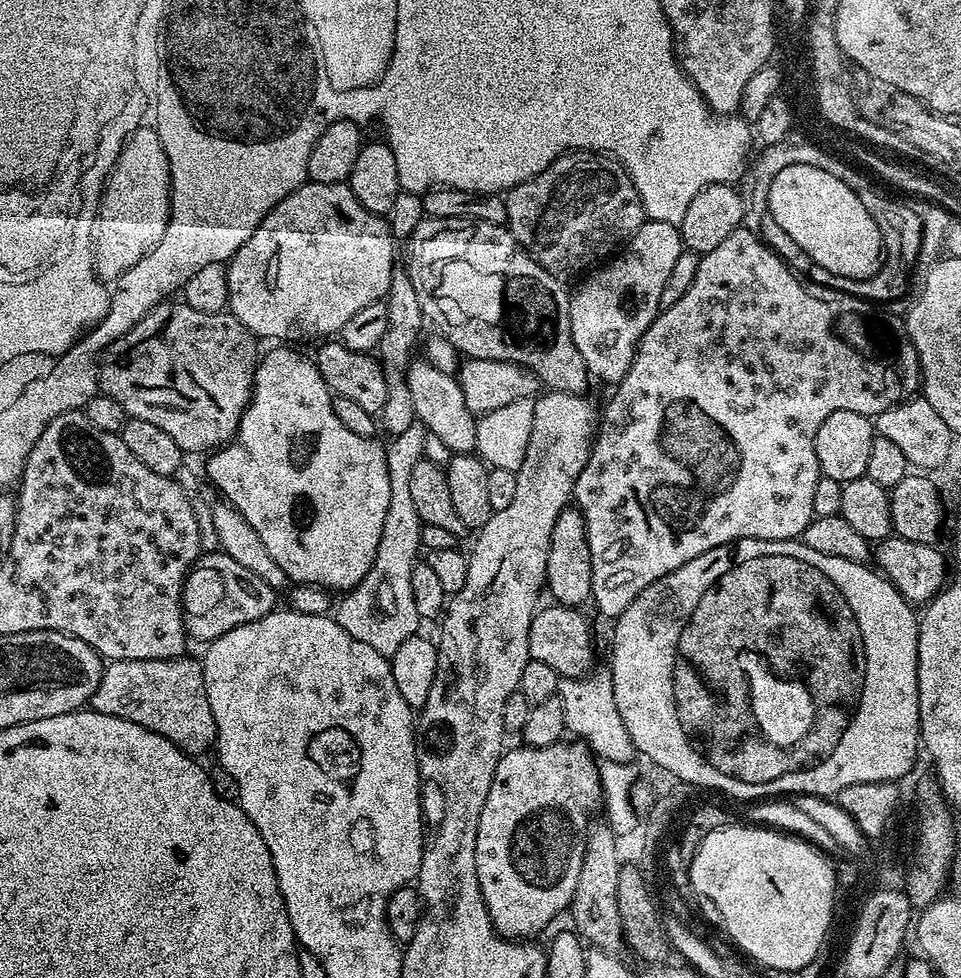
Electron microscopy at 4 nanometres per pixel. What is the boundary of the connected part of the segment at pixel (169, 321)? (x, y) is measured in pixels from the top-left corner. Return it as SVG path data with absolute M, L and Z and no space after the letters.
M165 302L151 308L126 335L119 336L113 344L104 349L102 363L98 368L98 388L103 395L114 398L114 402L118 402L118 406L122 406L122 410L126 410L129 418L145 420L154 426L158 426L158 430L164 431L165 434L170 434L170 438L174 438L174 442L178 442L178 446L185 454L192 454L192 452L208 454L227 444L235 436L242 414L248 409L248 402L252 399L252 383L256 377L256 365L258 363L256 344L258 344L258 340L250 330L246 330L246 326L242 326L242 322L238 322L236 316L233 316L227 310L222 312L203 312L202 310L194 310L183 302L172 303L176 302Z

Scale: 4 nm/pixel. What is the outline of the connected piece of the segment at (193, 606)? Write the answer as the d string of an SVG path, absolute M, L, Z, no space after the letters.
M217 550L204 555L201 555L200 559L196 561L188 570L188 577L184 579L184 630L189 637L192 636L196 640L204 640L203 642L211 642L218 639L222 634L226 634L230 630L234 630L234 626L242 626L246 622L254 622L255 620L261 620L266 614L270 614L277 607L276 598L278 598L278 592L272 589L270 586L263 581L262 578L258 577L257 574L252 574L245 566L240 566L238 562L234 562L234 559L230 558L222 552Z

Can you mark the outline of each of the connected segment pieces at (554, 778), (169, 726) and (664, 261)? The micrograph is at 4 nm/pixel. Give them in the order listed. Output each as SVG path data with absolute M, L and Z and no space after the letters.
M561 742L542 746L541 748L520 748L509 747L501 756L498 766L492 775L490 782L490 794L486 794L486 802L482 806L482 814L478 818L478 838L474 846L474 862L478 870L478 886L482 890L482 898L486 902L486 910L492 919L492 927L495 928L499 936L506 940L517 942L527 941L529 938L536 938L536 935L559 914L560 911L567 909L572 903L572 895L578 886L578 874L582 874L582 858L586 854L586 842L590 825L593 823L592 815L598 813L602 808L603 788L600 785L599 770L600 765L597 757L593 756L588 750L587 744L583 742Z
M185 654L175 660L113 660L102 674L102 682L98 682L98 690L94 690L90 701L91 711L110 714L118 718L126 718L130 722L138 722L138 726L146 726L154 734L162 734L174 746L178 746L189 756L196 758L213 747L216 743L216 723L214 714L210 714L210 698L206 698L206 682L204 666L199 659L191 660Z
M646 220L628 241L627 248L628 252L620 258L599 265L588 274L590 276L585 275L579 281L581 284L576 292L574 290L571 293L568 305L571 337L574 338L574 344L578 347L578 352L582 354L582 358L587 364L589 375L593 379L598 378L610 383L610 386L620 383L629 372L642 334L659 315L662 289L666 280L670 278L670 273L674 270L674 263L684 251L679 227L657 220Z

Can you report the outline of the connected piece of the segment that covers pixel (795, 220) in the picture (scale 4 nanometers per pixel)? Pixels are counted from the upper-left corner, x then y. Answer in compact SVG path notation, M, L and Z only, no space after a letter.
M808 164L786 166L786 170L781 170L774 182L770 182L766 212L774 218L774 222L778 222L778 226L782 226L782 230L786 230L789 238L800 241L800 248L807 248L832 274L844 273L846 278L865 280L881 266L882 241L874 218L870 218L870 210L866 210L853 185L828 174L824 169Z

